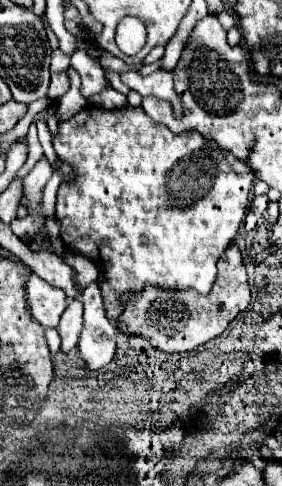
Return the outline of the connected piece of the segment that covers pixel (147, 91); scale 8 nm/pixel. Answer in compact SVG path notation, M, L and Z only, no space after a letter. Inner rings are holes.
M159 69L159 71L151 73L151 75L147 75L147 77L139 75L137 71L125 71L125 73L121 73L121 81L127 87L131 87L133 91L141 93L143 97L151 95L151 97L169 101L175 109L181 107L181 101L177 97L175 89L173 89L173 75L169 71Z

